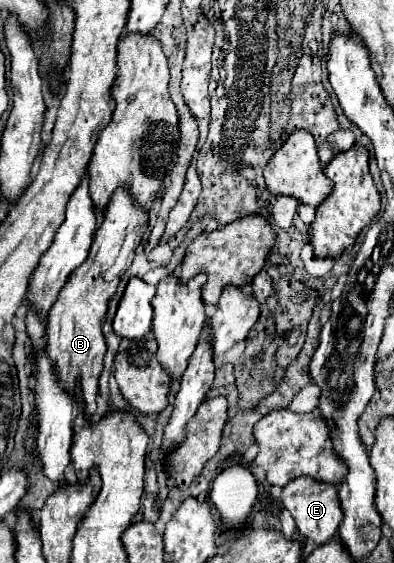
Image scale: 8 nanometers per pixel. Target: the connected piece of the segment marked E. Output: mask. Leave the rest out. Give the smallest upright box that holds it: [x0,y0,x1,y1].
[280,479,342,545]

